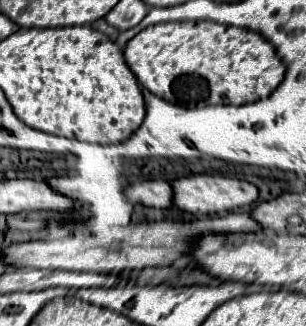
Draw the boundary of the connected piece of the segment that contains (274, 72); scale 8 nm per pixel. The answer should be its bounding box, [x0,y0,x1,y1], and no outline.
[124,21,286,107]

